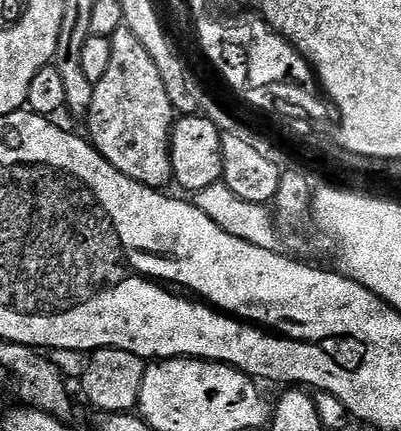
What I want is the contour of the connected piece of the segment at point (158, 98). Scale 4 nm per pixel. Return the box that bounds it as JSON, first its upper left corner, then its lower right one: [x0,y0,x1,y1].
[87,25,175,189]

